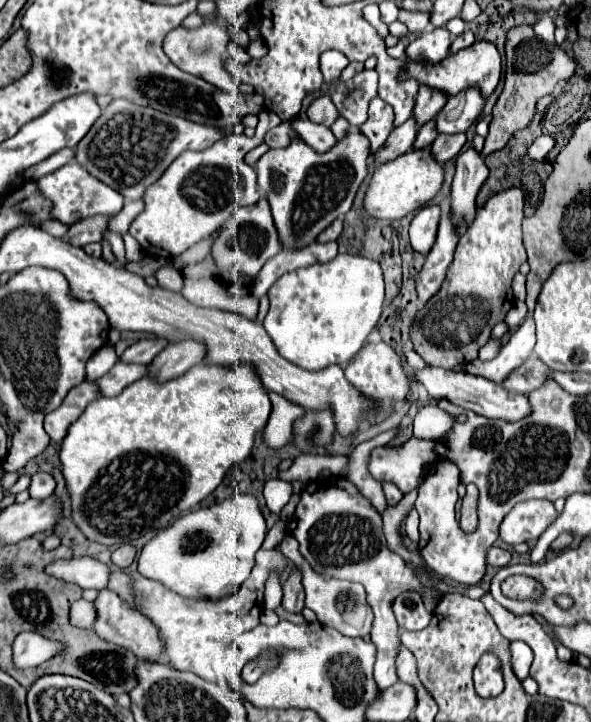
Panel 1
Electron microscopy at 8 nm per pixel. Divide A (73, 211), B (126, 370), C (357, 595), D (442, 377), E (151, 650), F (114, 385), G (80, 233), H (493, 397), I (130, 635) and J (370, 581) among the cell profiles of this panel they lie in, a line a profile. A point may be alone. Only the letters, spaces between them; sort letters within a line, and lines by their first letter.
A
B F
C
D H
E I
G
J

